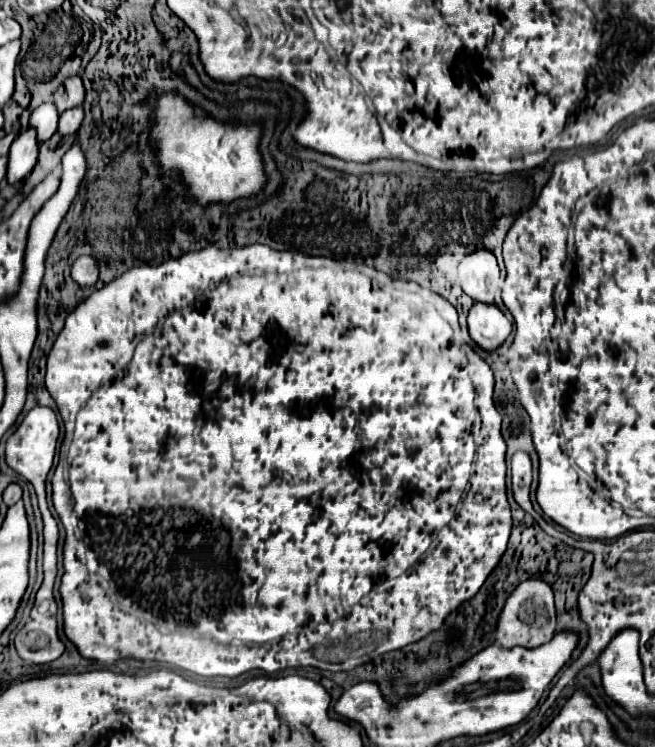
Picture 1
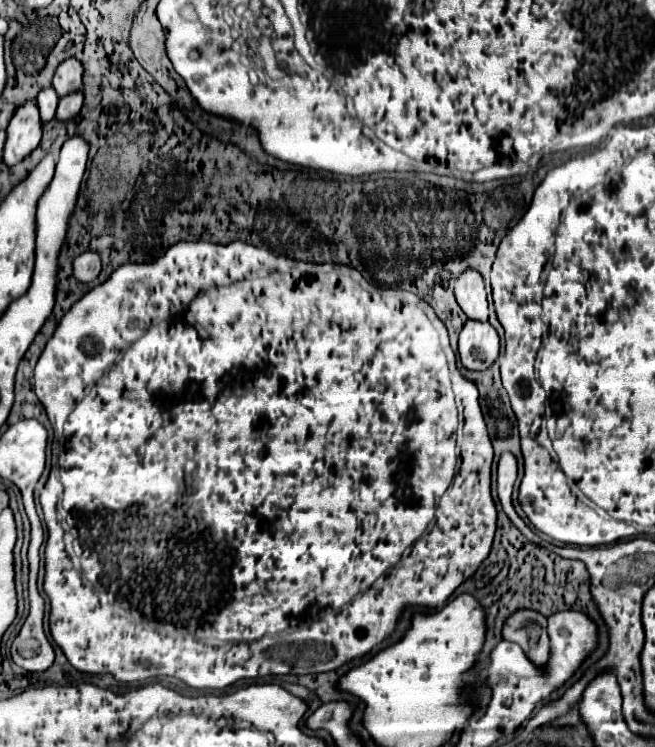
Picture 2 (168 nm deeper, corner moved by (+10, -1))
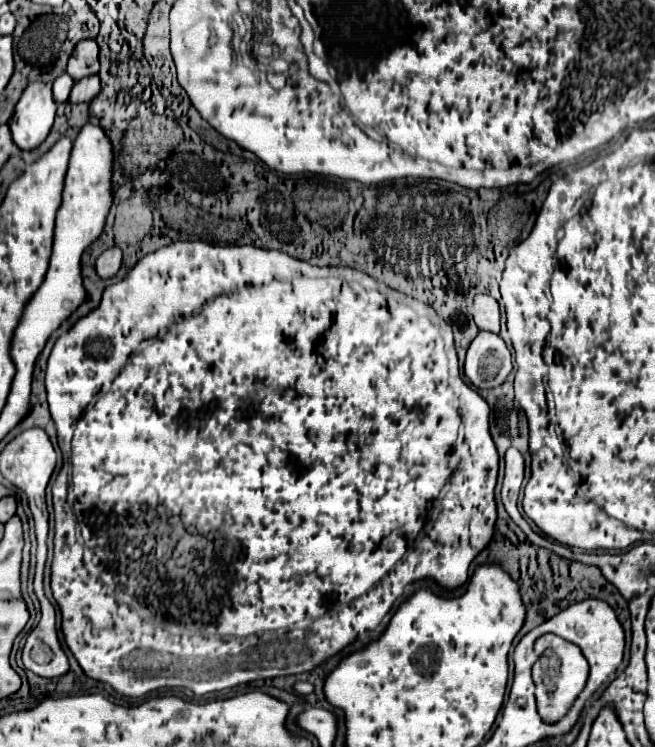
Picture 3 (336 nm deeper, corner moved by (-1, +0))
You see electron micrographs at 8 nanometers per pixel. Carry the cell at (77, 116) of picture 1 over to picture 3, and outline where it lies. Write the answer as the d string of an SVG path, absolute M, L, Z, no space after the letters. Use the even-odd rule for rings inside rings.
M92 76L92 78L82 78L80 82L74 82L72 92L70 92L70 102L90 102L96 94L100 92L100 78Z

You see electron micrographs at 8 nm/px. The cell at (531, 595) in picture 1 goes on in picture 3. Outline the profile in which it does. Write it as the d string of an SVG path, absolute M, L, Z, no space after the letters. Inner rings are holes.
M554 634L540 636L534 644L536 652L540 654L536 666L532 666L532 680L536 686L536 702L538 702L538 714L542 722L556 724L564 714L568 714L572 702L578 698L580 690L584 690L588 680L588 662L582 654L582 650Z

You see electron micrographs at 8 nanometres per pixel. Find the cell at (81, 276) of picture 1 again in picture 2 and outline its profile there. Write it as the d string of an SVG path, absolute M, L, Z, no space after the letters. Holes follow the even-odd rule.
M81 253L73 261L73 277L81 283L91 283L101 271L101 259L97 253Z

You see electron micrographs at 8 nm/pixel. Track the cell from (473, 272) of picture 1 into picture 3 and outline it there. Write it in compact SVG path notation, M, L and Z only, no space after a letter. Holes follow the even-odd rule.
M478 294L474 298L474 322L480 330L494 334L500 332L500 310L498 310L498 302L492 296Z

